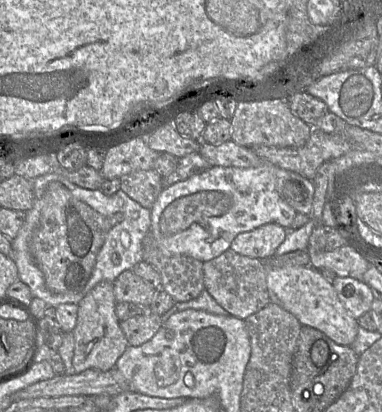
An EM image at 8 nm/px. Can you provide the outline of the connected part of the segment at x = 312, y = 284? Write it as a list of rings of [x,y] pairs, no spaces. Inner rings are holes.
[[[312,266],[269,268],[267,287],[270,302],[291,313],[302,326],[319,330],[341,346],[351,346],[354,342],[359,324],[338,298],[332,281],[326,279],[319,270]]]

